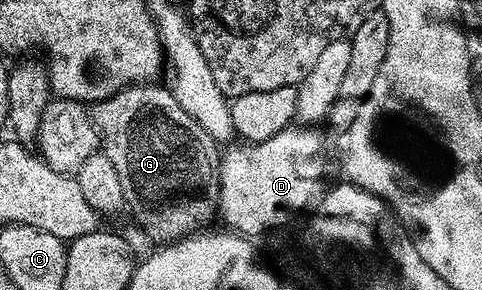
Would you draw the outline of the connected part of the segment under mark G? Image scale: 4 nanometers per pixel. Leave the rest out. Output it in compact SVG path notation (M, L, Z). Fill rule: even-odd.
M160 83L126 85L111 97L95 102L90 112L100 132L102 152L118 171L127 212L132 212L133 219L144 228L150 240L171 243L211 226L208 224L218 213L221 150L216 140L179 106L171 88L164 86L163 89Z

